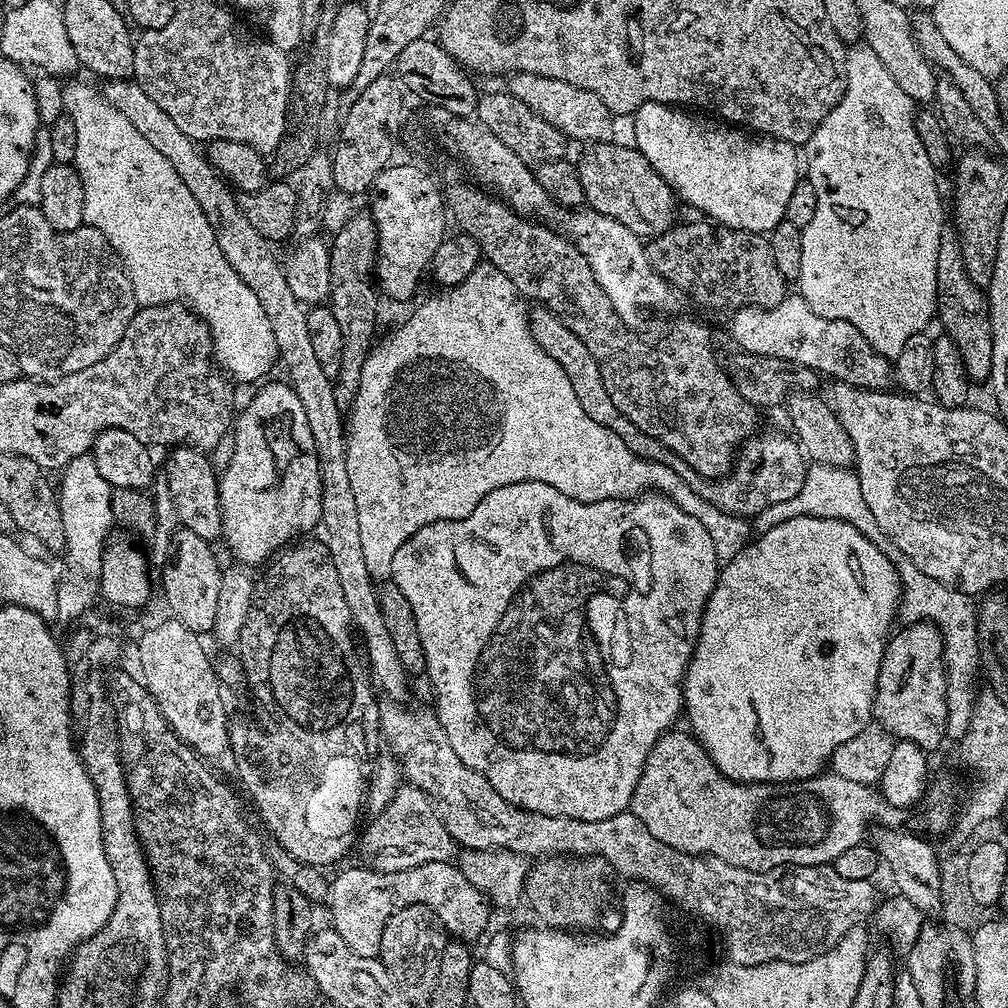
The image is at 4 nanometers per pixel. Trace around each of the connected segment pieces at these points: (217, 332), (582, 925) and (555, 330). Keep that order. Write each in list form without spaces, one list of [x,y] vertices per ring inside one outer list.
[[[41,75],[39,79],[35,81],[36,100],[42,100],[44,106],[64,106],[63,115],[68,116],[70,122],[74,122],[74,131],[78,133],[78,150],[74,150],[74,167],[82,178],[82,186],[84,187],[84,224],[102,230],[102,234],[106,234],[110,246],[119,254],[124,268],[128,271],[130,286],[134,290],[137,305],[183,302],[207,326],[209,334],[212,335],[215,359],[218,361],[219,367],[221,364],[229,372],[227,375],[233,381],[241,380],[242,383],[248,384],[255,376],[266,375],[271,370],[272,363],[275,365],[278,360],[274,330],[270,330],[270,318],[266,318],[266,310],[262,310],[262,302],[258,302],[254,290],[250,290],[250,286],[246,286],[246,282],[242,282],[242,278],[238,278],[234,266],[230,266],[230,262],[226,262],[226,254],[222,254],[222,250],[218,246],[218,238],[214,234],[210,222],[206,222],[206,214],[202,214],[202,206],[198,206],[198,198],[194,198],[194,194],[190,194],[190,189],[186,187],[186,182],[182,182],[182,178],[178,178],[178,170],[174,170],[174,166],[170,166],[170,162],[166,162],[166,158],[162,158],[162,154],[158,150],[154,150],[154,146],[150,146],[150,142],[146,142],[146,138],[142,138],[142,134],[138,134],[138,130],[131,124],[130,118],[118,114],[118,110],[114,110],[114,106],[110,106],[110,102],[106,102],[104,95],[97,89],[95,92],[90,85],[83,84],[82,81],[78,80],[79,78],[76,78],[68,82],[73,82],[73,84],[66,85],[63,92],[60,89],[61,81],[59,79],[49,75]]]
[[[545,856],[531,865],[525,878],[523,899],[526,904],[528,900],[540,919],[537,921],[545,927],[577,934],[617,932],[624,921],[624,908],[618,896],[616,901],[607,876],[610,876],[608,863],[599,858]]]
[[[533,307],[530,312],[530,327],[534,342],[538,342],[538,346],[542,346],[542,350],[546,350],[546,354],[550,354],[550,358],[554,358],[554,362],[558,362],[562,370],[566,370],[566,378],[570,378],[570,386],[574,386],[574,395],[582,405],[582,410],[586,410],[586,414],[590,414],[590,418],[594,418],[598,426],[606,426],[614,434],[618,434],[618,438],[622,438],[622,442],[626,442],[626,446],[630,446],[630,450],[634,450],[638,458],[670,466],[674,474],[678,474],[695,494],[710,502],[711,506],[716,506],[726,514],[755,518],[762,514],[762,510],[766,510],[766,506],[787,502],[794,498],[794,494],[798,494],[798,490],[802,490],[808,464],[799,444],[791,435],[757,431],[739,445],[738,455],[728,475],[721,476],[719,480],[708,480],[707,477],[698,475],[685,460],[678,458],[674,450],[658,442],[658,438],[638,430],[638,426],[634,426],[634,422],[630,422],[630,418],[626,418],[626,414],[622,414],[622,410],[618,410],[618,406],[610,402],[610,394],[606,394],[606,382],[602,382],[602,374],[598,370],[594,354],[590,354],[586,346],[582,346],[582,338],[578,338],[578,334],[566,327],[551,307]]]

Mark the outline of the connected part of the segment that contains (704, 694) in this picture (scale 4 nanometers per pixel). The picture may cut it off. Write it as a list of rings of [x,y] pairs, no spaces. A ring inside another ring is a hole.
[[[803,516],[790,518],[790,522],[781,522],[774,526],[774,530],[760,532],[721,567],[714,590],[704,607],[696,649],[688,669],[684,671],[683,711],[686,720],[688,716],[687,727],[691,735],[708,751],[714,766],[718,766],[726,778],[737,780],[740,784],[789,784],[792,780],[808,780],[821,775],[831,761],[834,750],[838,750],[842,742],[854,738],[854,734],[862,734],[862,730],[873,723],[872,707],[878,686],[878,670],[894,628],[892,619],[897,619],[899,607],[900,579],[895,566],[879,546],[870,542],[862,530],[850,526],[850,522],[838,518]]]

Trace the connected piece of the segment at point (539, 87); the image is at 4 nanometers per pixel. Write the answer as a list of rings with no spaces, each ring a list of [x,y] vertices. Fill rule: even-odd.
[[[517,72],[507,77],[507,91],[512,93],[518,102],[526,102],[534,114],[538,114],[550,126],[554,126],[569,141],[608,142],[611,138],[612,111],[598,98],[598,94],[590,94],[590,90],[582,90],[578,86],[570,86],[570,82],[558,82],[554,78],[542,78],[538,74]]]

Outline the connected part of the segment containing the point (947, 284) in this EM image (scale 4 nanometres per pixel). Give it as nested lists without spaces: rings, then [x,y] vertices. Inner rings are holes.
[[[946,226],[938,242],[938,278],[936,279],[936,316],[943,335],[958,346],[962,366],[966,366],[969,381],[991,381],[994,366],[994,338],[992,337],[992,315],[988,309],[985,289],[970,282],[966,274],[966,262],[962,262],[962,248],[956,237],[955,227]]]

